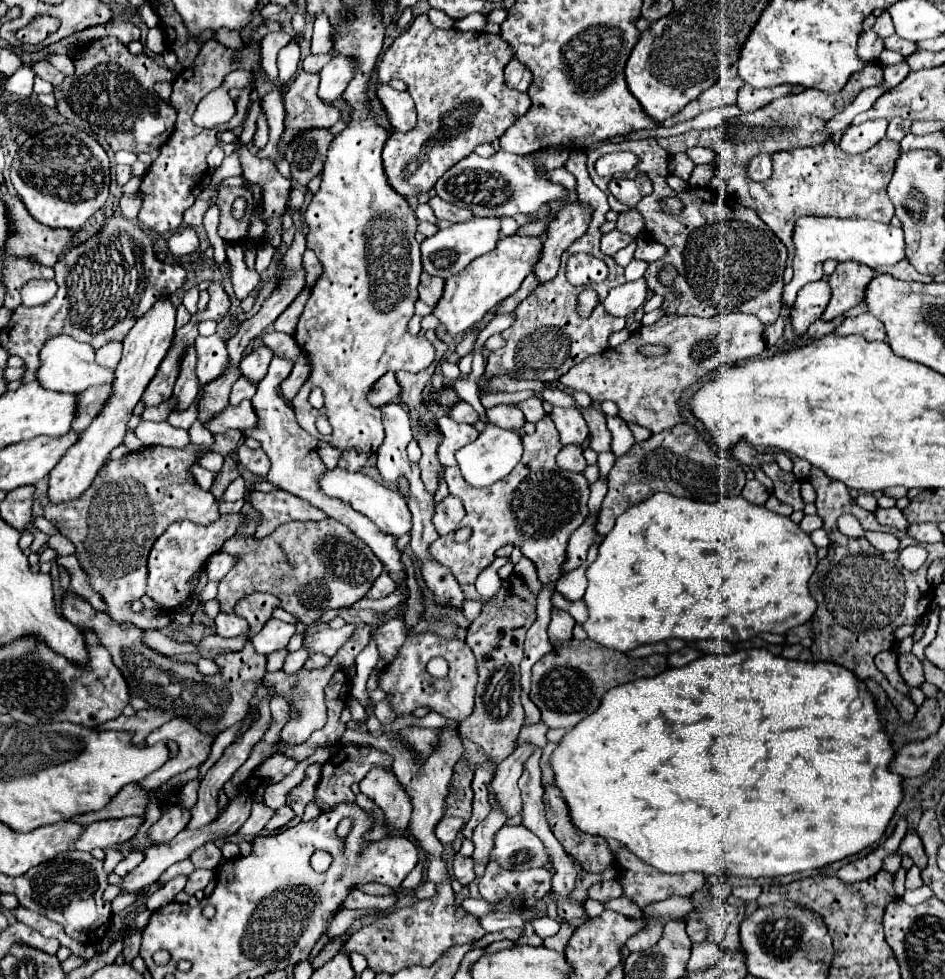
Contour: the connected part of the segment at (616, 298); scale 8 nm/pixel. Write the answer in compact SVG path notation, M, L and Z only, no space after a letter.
M635 280L635 282L627 282L619 288L613 288L609 292L609 296L603 300L603 306L605 310L611 314L611 316L617 316L617 318L627 318L629 314L633 314L639 306L643 306L645 302L645 296L647 296L647 286L645 286L645 280Z

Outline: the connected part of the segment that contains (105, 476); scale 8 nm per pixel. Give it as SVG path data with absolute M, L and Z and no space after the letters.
M239 430L215 434L215 444L210 447L193 444L187 448L143 446L137 452L129 452L123 460L107 462L91 488L75 502L57 506L45 504L45 518L75 544L75 556L87 572L91 586L103 594L111 618L117 622L131 622L144 630L161 629L172 623L168 612L143 609L135 613L131 610L131 602L147 594L149 550L175 520L207 526L219 518L215 498L201 498L201 490L195 486L195 478L187 468L197 463L196 454L199 452L212 450L223 456L231 454L241 436Z

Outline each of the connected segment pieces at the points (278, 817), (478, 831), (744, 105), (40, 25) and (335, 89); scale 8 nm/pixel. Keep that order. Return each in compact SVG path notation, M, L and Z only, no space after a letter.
M289 806L279 808L279 810L273 814L271 822L265 826L265 832L273 832L273 830L277 830L277 828L285 826L285 824L287 824L287 822L289 822L293 816L295 816L295 812L293 812Z
M489 788L489 802L493 806L491 814L475 828L471 840L475 844L475 852L473 852L473 860L477 864L485 864L489 862L489 854L491 854L491 846L493 846L493 840L495 840L495 832L505 824L505 814L501 812L501 808L497 806L497 802L493 800L493 794L491 794L491 788Z
M783 84L779 88L753 88L753 86L743 86L737 94L737 106L741 108L741 112L753 112L761 106L767 106L769 102L787 96L791 90L789 84Z
M43 16L43 18L37 18L35 22L31 22L29 26L21 28L17 32L17 40L21 44L27 44L27 46L37 46L39 42L43 42L51 32L51 28L59 28L59 20L55 18L49 18L49 16Z
M335 56L319 74L321 74L321 84L319 84L319 92L317 96L327 102L333 104L337 102L337 98L343 94L343 90L347 88L347 82L353 78L355 72L355 62L351 58L343 58L343 56Z

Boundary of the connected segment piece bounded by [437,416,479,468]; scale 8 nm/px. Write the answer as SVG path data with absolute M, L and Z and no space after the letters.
M451 416L439 418L439 428L443 432L443 440L441 440L439 448L437 448L437 458L439 458L439 462L445 468L447 466L455 466L457 464L455 452L461 446L473 442L479 436L479 432L475 430L475 426L471 426L471 424L459 424Z

